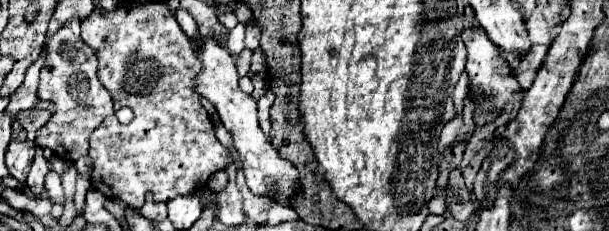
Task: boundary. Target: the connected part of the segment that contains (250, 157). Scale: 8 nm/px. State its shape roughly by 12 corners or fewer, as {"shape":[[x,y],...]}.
{"shape":[[215,38],[195,90],[233,134],[249,190],[291,206],[299,172],[279,156]]}

